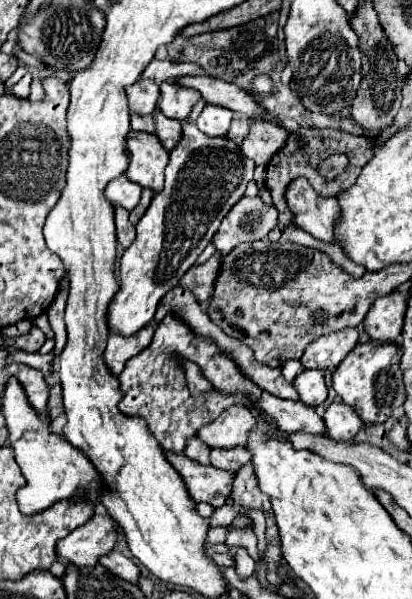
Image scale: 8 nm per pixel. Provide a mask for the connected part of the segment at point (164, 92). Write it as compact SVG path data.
M173 82L161 84L161 98L159 108L167 118L185 120L191 112L191 108L201 100L201 94L193 88L179 88Z

